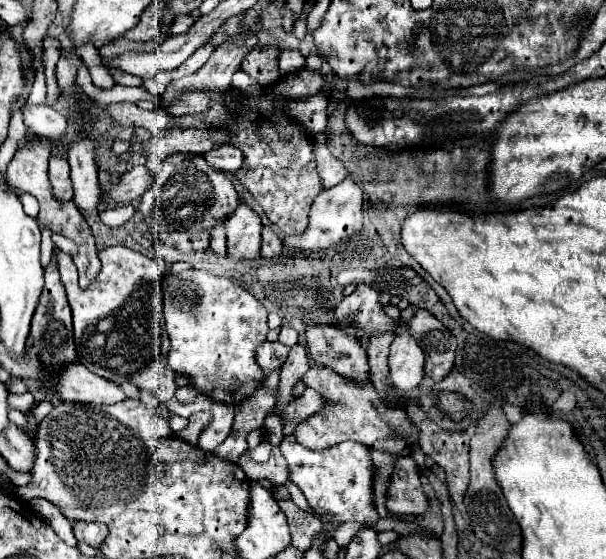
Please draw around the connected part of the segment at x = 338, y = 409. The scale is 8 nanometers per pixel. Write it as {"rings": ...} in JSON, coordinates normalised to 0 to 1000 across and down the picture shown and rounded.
{"rings":[[[548,664],[548,682],[498,682],[507,692],[521,696],[541,714],[541,725],[525,742],[512,746],[508,753],[495,757],[485,771],[485,782],[495,796],[505,803],[525,807],[551,800],[564,789],[587,789],[604,800],[614,800],[624,785],[640,785],[644,778],[660,778],[673,785],[677,792],[690,792],[690,764],[677,753],[670,732],[637,732],[630,717],[624,717],[624,703],[617,696],[617,685],[597,685],[597,682],[571,682],[571,674]]]}

